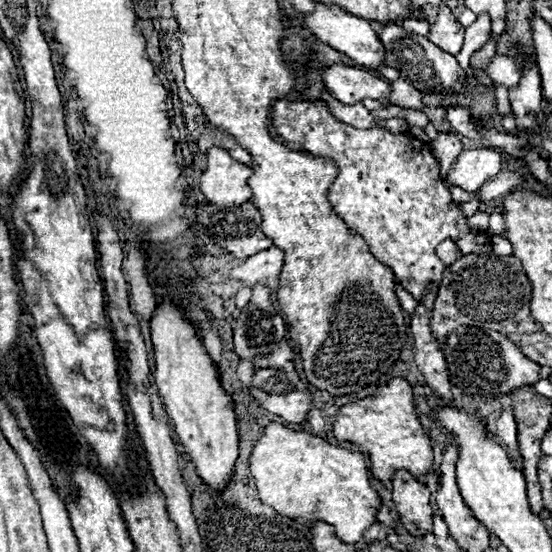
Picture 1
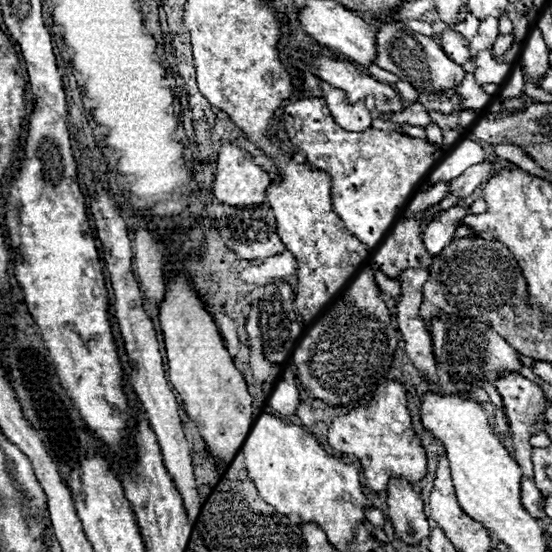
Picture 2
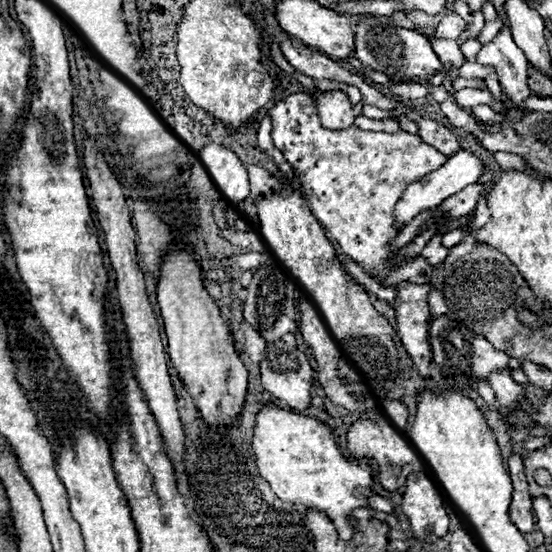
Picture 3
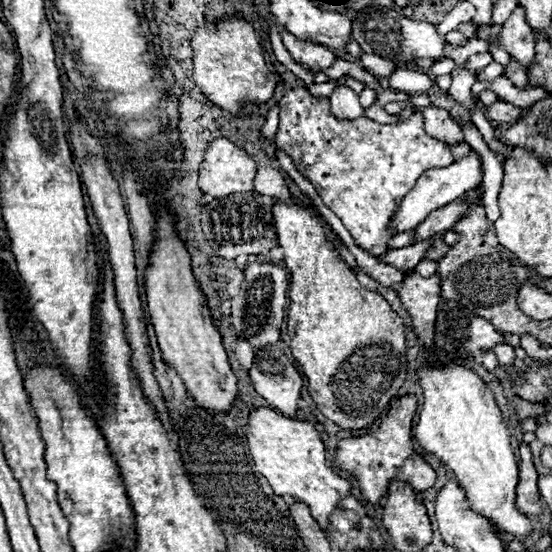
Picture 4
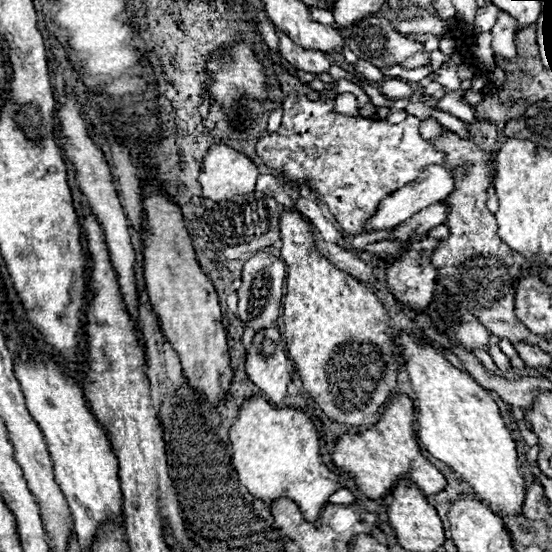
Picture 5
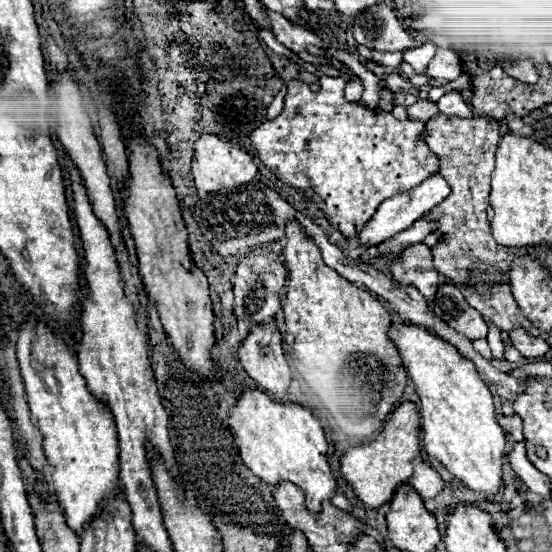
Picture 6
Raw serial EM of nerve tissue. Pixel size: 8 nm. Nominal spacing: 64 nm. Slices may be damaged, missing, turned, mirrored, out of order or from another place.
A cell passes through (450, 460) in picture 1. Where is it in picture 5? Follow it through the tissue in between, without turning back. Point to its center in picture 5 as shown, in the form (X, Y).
(481, 536)

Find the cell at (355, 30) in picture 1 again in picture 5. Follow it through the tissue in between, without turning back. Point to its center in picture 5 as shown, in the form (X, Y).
(292, 17)

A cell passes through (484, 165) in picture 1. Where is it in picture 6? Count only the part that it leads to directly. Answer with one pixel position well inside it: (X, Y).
(397, 214)

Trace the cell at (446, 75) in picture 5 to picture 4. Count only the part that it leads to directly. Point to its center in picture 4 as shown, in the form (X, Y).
(463, 82)

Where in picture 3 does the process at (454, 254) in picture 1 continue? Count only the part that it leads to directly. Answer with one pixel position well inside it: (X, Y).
(435, 252)

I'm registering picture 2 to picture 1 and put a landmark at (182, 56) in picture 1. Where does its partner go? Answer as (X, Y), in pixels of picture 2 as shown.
(193, 58)

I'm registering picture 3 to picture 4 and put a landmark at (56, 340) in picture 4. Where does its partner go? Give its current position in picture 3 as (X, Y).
(60, 335)

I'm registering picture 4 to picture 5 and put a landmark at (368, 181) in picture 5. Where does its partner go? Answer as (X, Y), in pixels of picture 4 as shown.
(372, 186)

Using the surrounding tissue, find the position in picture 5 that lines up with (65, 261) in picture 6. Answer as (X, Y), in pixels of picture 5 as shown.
(64, 260)

